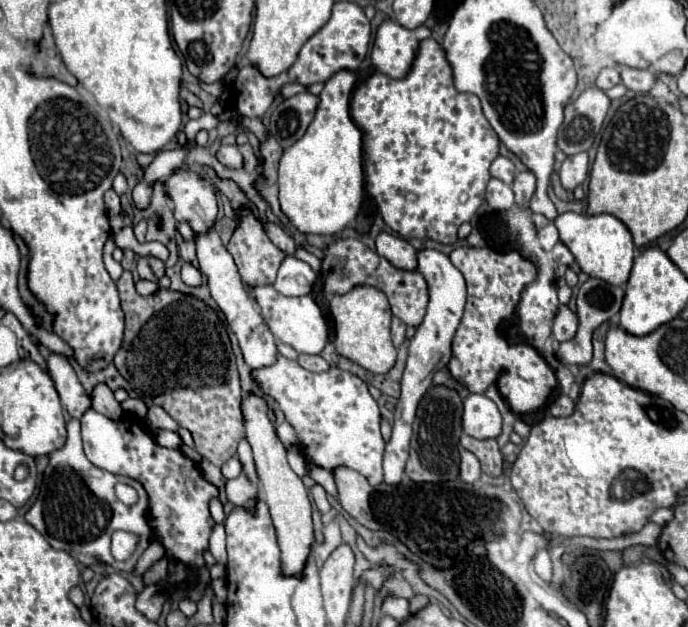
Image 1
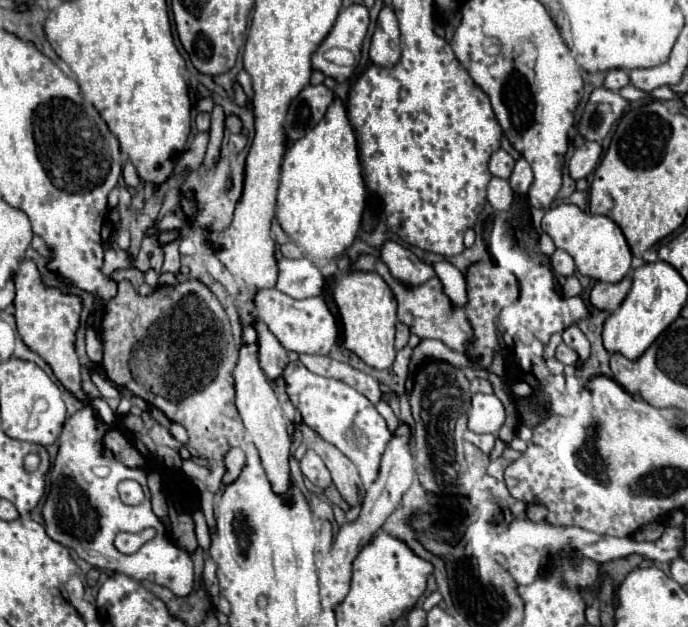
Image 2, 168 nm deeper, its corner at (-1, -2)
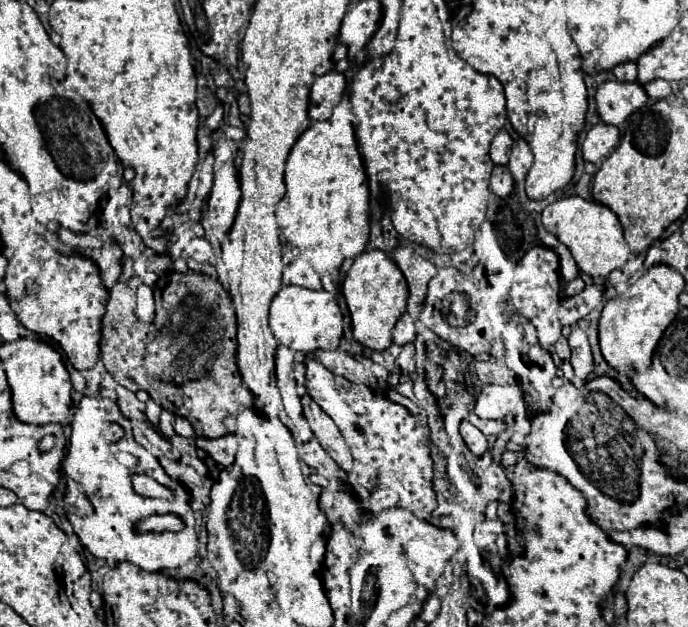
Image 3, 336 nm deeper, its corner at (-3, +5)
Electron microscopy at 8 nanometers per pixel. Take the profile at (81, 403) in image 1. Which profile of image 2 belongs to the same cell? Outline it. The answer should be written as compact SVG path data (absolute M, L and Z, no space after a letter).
M22 258L20 268L14 276L16 282L16 300L14 300L14 316L16 316L16 324L18 324L18 334L24 340L24 344L36 352L46 364L50 364L54 376L60 380L60 384L82 404L86 406L94 406L102 420L108 424L116 422L116 414L114 410L110 410L110 406L106 404L104 398L92 398L82 390L80 384L80 360L74 352L74 338L76 338L76 330L80 326L80 310L82 310L82 302L78 296L74 294L62 294L60 290L54 288L44 288L38 268L32 260Z

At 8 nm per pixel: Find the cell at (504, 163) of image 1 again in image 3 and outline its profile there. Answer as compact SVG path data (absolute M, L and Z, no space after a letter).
M498 133L492 141L492 147L490 147L490 159L494 165L502 165L506 167L508 165L508 153L510 153L510 147L512 147L512 141L506 133Z

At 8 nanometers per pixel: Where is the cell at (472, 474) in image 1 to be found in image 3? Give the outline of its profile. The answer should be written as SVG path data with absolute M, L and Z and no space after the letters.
M464 421L464 423L460 425L460 435L462 435L464 443L466 443L468 453L470 453L474 459L486 455L486 451L488 451L486 437L484 437L484 435L474 427L474 425L470 425L468 421Z

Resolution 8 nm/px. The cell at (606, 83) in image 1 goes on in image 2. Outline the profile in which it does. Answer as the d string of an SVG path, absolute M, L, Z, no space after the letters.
M608 70L606 72L606 80L604 80L604 86L608 90L620 90L622 86L626 86L630 80L628 80L628 72L626 70Z

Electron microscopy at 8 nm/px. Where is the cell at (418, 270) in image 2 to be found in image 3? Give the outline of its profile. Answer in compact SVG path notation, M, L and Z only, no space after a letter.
M398 247L392 255L396 263L400 265L404 279L408 281L408 287L410 287L408 313L416 319L422 299L426 297L426 291L428 291L428 281L436 275L436 267L406 247Z

